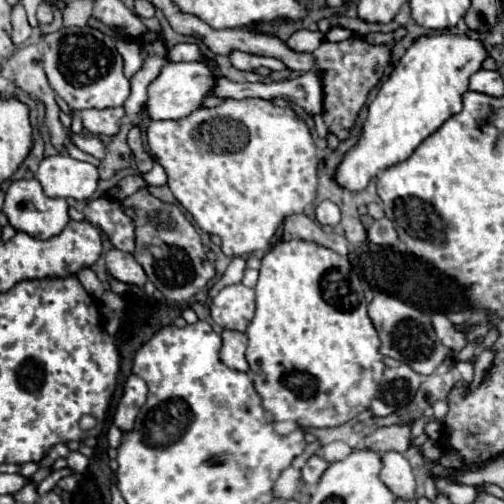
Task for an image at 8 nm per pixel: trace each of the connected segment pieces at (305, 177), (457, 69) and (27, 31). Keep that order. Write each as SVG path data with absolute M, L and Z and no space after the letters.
M244 98L244 100L226 100L224 104L216 106L216 108L200 108L194 110L190 116L180 118L180 120L150 120L148 130L148 152L152 156L156 156L156 160L160 162L160 166L164 168L166 176L168 176L168 188L172 190L172 194L176 196L176 200L192 214L192 218L196 220L196 224L206 232L206 234L216 234L222 238L224 248L222 252L226 256L248 256L252 252L264 252L270 248L274 234L278 230L278 226L284 222L284 218L292 216L292 214L302 214L306 212L316 198L316 188L318 188L318 158L316 158L316 144L308 132L306 122L292 110L292 108L280 108L274 106L270 100L262 100L262 98Z
M420 36L388 74L378 96L368 106L360 144L354 146L338 166L338 184L348 190L362 190L378 172L406 160L418 144L462 110L462 94L468 90L468 80L482 68L486 58L486 46L470 36Z
M16 4L12 8L12 42L18 46L22 42L26 42L32 34L32 28L26 20L26 12L24 12L24 6L22 4Z

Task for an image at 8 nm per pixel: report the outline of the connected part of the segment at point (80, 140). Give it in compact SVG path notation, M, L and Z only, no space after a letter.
M72 134L72 142L74 142L80 150L92 154L92 156L98 158L98 160L102 160L102 158L106 156L106 148L104 148L104 144L102 144L98 138L94 138L94 136L86 136L86 134L76 136L76 134Z

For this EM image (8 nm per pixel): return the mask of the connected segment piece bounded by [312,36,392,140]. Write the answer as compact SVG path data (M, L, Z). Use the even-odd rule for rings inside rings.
M348 38L342 42L328 42L324 40L314 52L314 72L320 72L320 82L324 84L324 104L322 104L322 118L326 122L328 132L336 134L338 140L346 140L350 130L356 124L356 118L366 104L368 94L384 76L384 70L390 64L392 46L372 46L364 38Z

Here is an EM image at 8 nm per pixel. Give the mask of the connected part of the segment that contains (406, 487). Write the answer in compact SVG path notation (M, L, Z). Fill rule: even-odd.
M384 452L382 464L384 468L382 468L380 480L392 490L396 498L412 500L416 490L416 480L408 460L400 452Z

